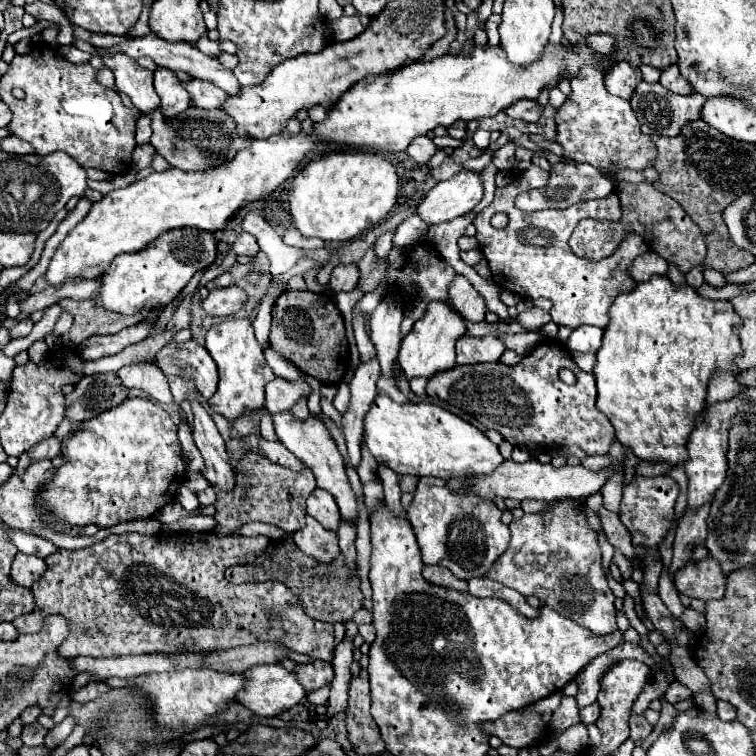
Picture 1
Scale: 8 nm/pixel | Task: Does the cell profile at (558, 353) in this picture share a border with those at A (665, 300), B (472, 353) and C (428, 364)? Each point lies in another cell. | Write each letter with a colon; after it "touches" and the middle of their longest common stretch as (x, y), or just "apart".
A: touches (599, 409)
B: touches (478, 363)
C: touches (441, 371)

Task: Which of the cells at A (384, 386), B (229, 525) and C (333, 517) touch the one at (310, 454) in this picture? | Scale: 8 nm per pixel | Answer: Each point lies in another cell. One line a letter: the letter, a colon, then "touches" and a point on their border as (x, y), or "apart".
A: apart
B: touches (312, 474)
C: touches (333, 498)

